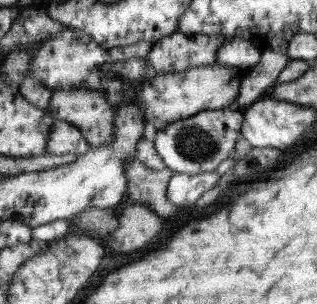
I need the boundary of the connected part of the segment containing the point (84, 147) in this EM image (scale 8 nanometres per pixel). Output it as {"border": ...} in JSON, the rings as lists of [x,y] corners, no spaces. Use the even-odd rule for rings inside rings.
{"border":[[[55,119],[47,154],[78,156],[84,154],[89,148],[90,144],[79,127],[65,120]]]}

